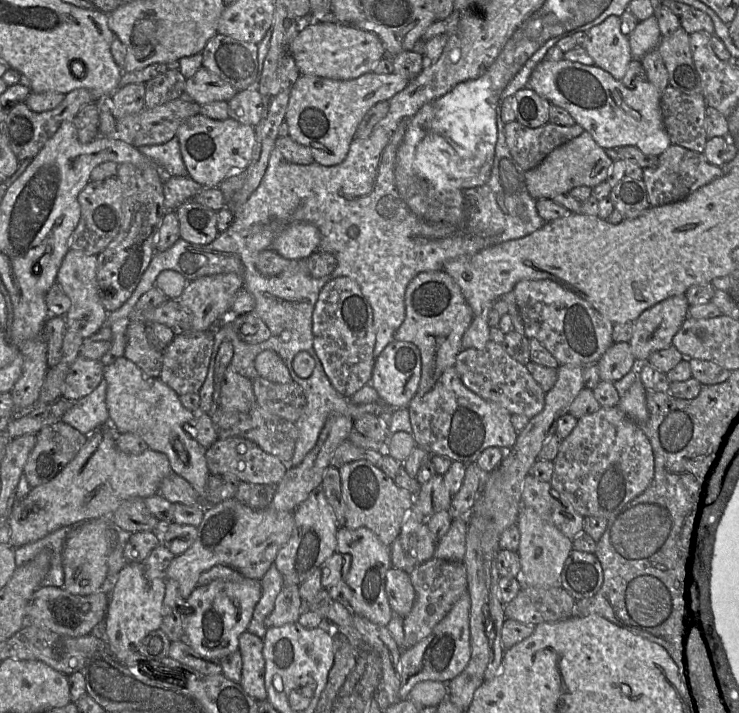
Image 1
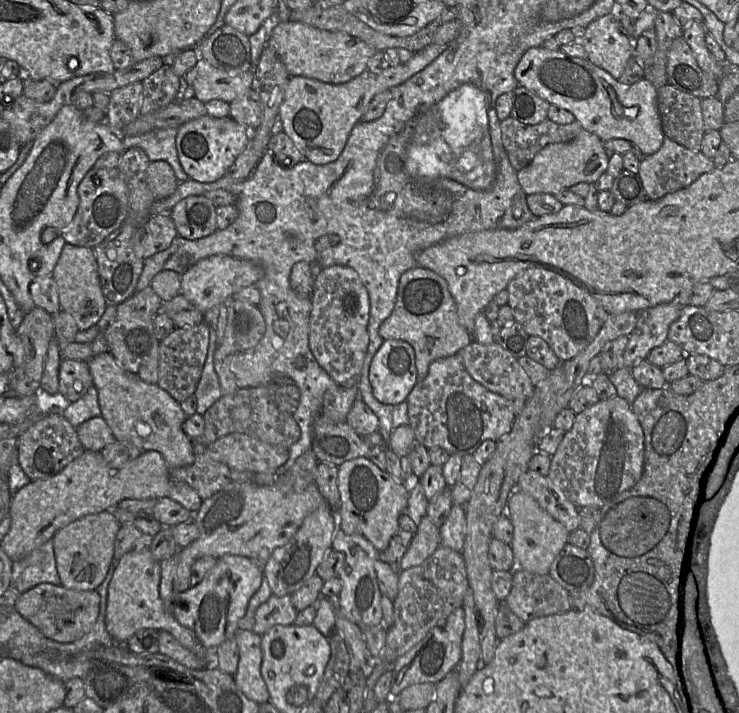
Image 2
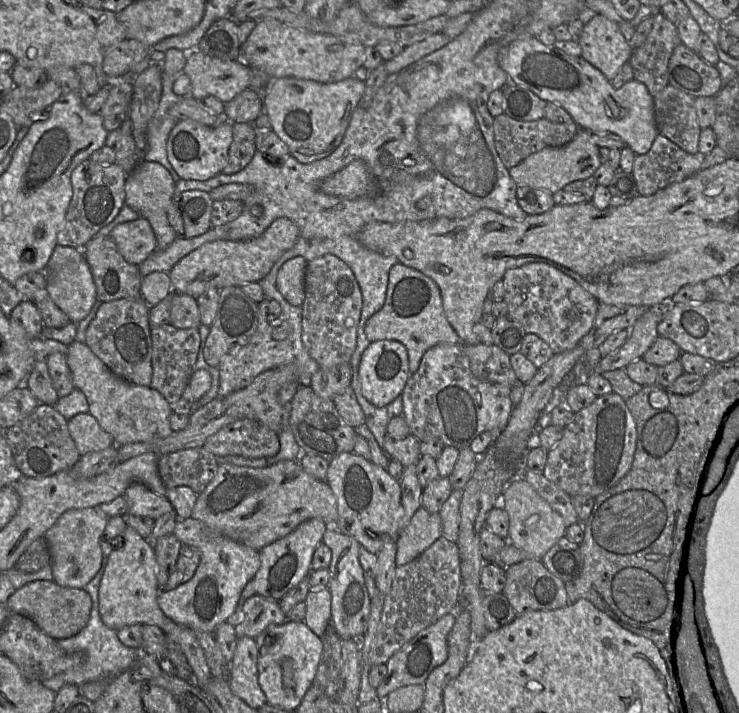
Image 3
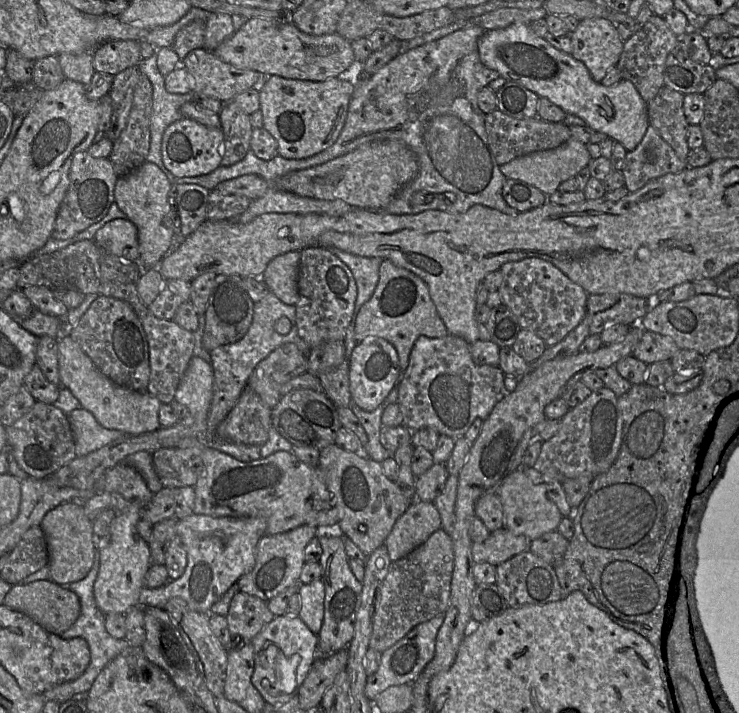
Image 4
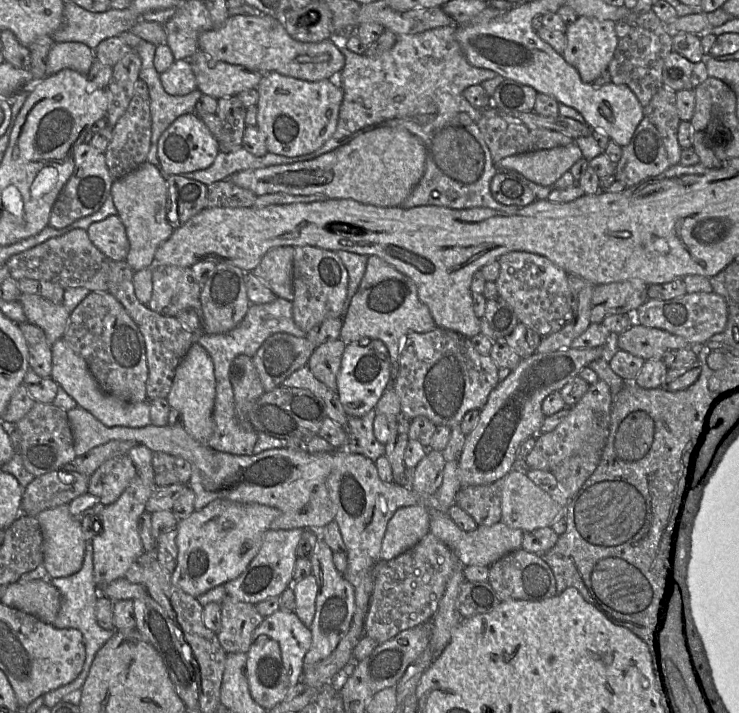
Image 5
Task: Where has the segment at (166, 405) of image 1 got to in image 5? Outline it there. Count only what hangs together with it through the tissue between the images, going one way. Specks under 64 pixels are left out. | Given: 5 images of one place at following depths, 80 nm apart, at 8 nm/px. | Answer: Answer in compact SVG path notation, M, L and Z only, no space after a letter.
M60 338L52 345L51 378L70 395L81 408L90 412L107 427L141 428L151 424L149 402L130 403L105 393L90 372L86 361Z

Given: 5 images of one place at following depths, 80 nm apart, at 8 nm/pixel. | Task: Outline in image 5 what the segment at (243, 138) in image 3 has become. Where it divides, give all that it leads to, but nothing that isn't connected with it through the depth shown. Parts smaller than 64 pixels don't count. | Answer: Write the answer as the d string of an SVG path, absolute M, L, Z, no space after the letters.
M238 96L217 99L216 115L220 119L222 134L219 138L220 152L230 153L242 147L246 128L246 110Z

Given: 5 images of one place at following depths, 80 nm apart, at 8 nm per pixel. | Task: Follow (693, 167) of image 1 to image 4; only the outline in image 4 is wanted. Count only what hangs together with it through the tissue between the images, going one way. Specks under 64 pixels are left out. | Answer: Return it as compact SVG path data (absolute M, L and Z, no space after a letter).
M649 125L637 147L627 152L620 171L625 178L625 187L635 192L653 179L679 173L687 167L686 160L681 160L658 131Z

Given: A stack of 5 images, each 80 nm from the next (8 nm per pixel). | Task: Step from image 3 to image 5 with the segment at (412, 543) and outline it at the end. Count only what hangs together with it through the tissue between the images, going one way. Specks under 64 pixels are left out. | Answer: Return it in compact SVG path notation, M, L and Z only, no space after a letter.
M419 504L399 508L387 524L380 559L389 561L405 553L429 534L429 527L427 506Z

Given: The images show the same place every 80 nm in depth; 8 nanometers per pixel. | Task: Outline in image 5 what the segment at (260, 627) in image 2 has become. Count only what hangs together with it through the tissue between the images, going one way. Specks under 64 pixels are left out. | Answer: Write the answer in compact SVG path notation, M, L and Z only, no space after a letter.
M226 597L221 605L221 627L215 632L221 646L229 653L247 653L255 629L264 617L255 604Z

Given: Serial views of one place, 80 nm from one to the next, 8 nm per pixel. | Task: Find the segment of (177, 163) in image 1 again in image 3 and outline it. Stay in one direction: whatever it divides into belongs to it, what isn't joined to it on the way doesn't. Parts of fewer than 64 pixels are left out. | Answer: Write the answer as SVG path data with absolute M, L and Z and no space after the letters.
M163 71L163 89L159 106L154 116L150 120L147 129L148 150L144 160L158 162L163 165L174 178L175 183L181 178L176 173L167 158L167 140L171 130L178 123L178 120L171 115L172 107L183 100L191 97L175 94L173 91L174 75L168 75Z

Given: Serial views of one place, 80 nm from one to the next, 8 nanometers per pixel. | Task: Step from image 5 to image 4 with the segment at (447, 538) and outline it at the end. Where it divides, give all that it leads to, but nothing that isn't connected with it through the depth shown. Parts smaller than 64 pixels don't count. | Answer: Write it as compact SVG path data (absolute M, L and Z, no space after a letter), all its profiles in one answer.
M506 528L490 533L483 542L472 543L472 557L475 564L488 563L497 566L513 556L529 551L530 540L515 535Z

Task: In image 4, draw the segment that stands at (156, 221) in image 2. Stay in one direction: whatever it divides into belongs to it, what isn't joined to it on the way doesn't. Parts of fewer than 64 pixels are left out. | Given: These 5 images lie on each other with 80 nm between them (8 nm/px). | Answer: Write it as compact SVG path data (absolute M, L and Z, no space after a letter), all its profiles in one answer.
M127 218L114 219L100 228L93 240L97 246L123 261L139 259L138 230Z

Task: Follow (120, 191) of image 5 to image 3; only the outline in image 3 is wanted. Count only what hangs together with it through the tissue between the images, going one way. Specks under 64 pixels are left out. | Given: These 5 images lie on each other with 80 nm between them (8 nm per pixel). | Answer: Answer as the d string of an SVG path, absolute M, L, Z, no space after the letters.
M142 161L127 175L125 204L151 224L157 240L157 250L164 250L177 238L169 220L170 206L175 191L175 181L169 171L158 162Z

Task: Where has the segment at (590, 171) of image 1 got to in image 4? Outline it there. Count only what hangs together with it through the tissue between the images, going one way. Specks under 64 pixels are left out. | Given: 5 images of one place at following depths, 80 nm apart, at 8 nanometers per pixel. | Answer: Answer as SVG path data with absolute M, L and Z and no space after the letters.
M570 139L555 149L542 150L517 157L501 165L500 169L507 178L529 183L548 196L556 192L562 182L575 177L583 168L587 167L591 160L586 144Z

